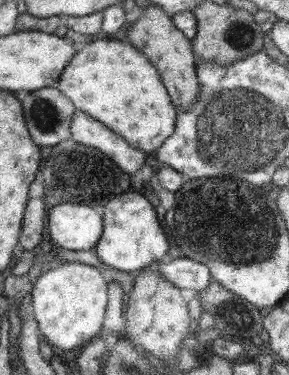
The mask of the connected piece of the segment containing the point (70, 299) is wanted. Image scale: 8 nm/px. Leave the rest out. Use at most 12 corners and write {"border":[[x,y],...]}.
{"border":[[64,262],[33,282],[47,343],[77,352],[104,319],[99,269]]}

